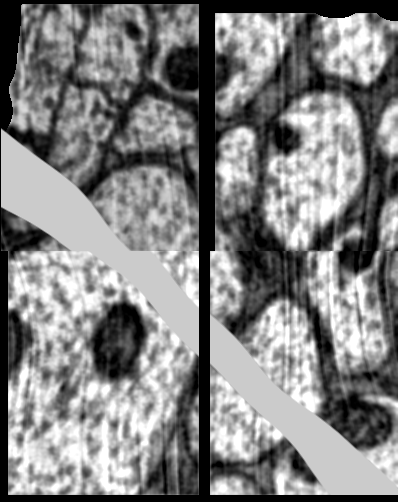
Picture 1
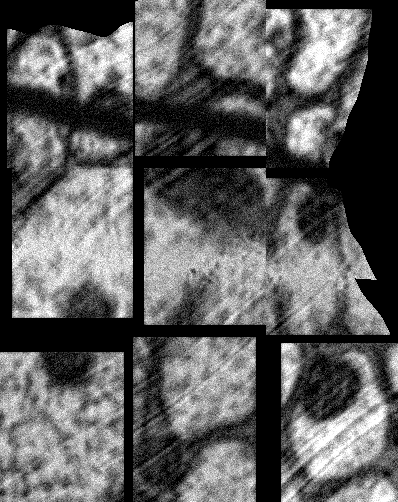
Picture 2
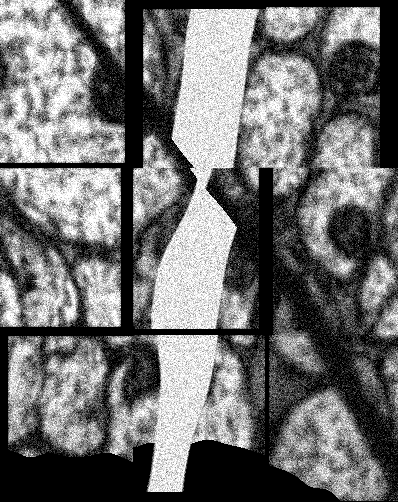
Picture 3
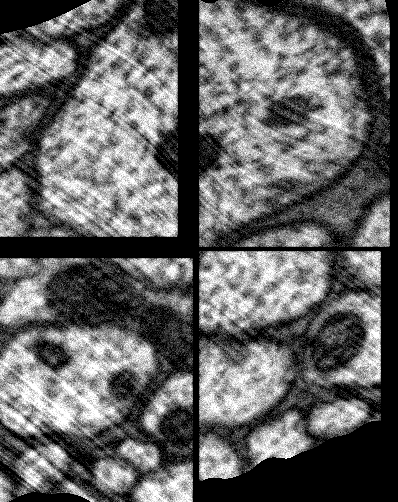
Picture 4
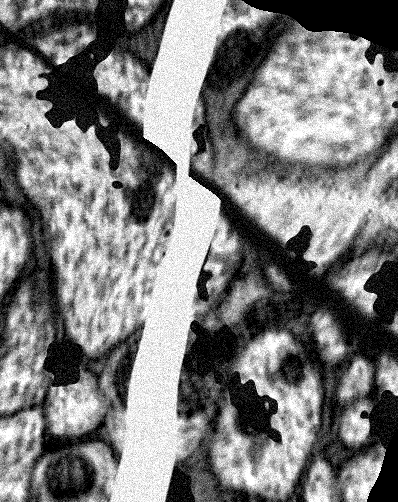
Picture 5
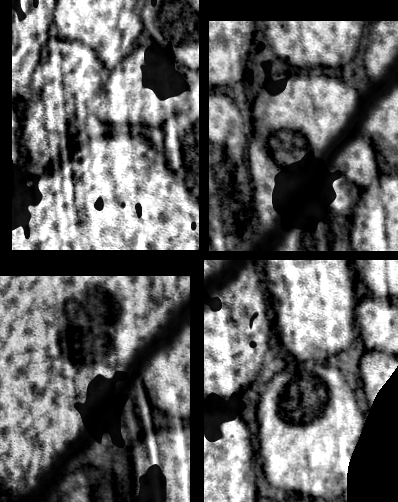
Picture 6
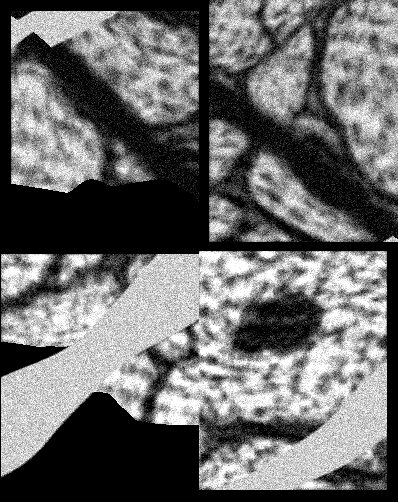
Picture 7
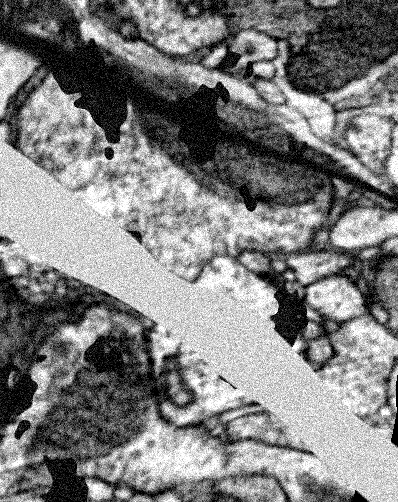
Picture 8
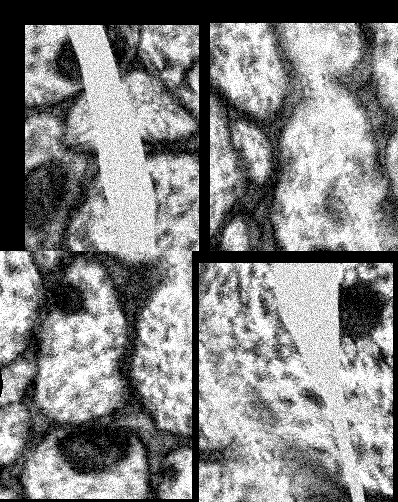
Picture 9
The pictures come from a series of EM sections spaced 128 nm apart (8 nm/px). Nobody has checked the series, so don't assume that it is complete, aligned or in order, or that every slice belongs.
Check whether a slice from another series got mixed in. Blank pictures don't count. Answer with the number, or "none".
8

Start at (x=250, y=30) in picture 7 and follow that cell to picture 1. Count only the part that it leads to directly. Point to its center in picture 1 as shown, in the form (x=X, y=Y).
(x=114, y=41)

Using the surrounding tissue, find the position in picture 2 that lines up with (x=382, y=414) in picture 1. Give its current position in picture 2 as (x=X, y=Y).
(x=351, y=372)

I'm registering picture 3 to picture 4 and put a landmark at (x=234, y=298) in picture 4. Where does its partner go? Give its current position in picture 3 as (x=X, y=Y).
(x=272, y=148)

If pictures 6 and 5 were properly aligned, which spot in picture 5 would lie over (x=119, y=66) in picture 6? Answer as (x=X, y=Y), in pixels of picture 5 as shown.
(x=45, y=408)

